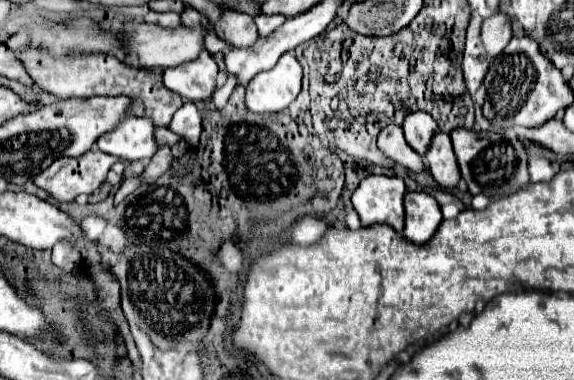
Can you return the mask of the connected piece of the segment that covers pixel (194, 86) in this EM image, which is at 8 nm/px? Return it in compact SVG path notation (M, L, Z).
M208 51L192 63L182 63L180 67L164 69L164 85L188 101L206 101L212 97L216 87L219 68Z

